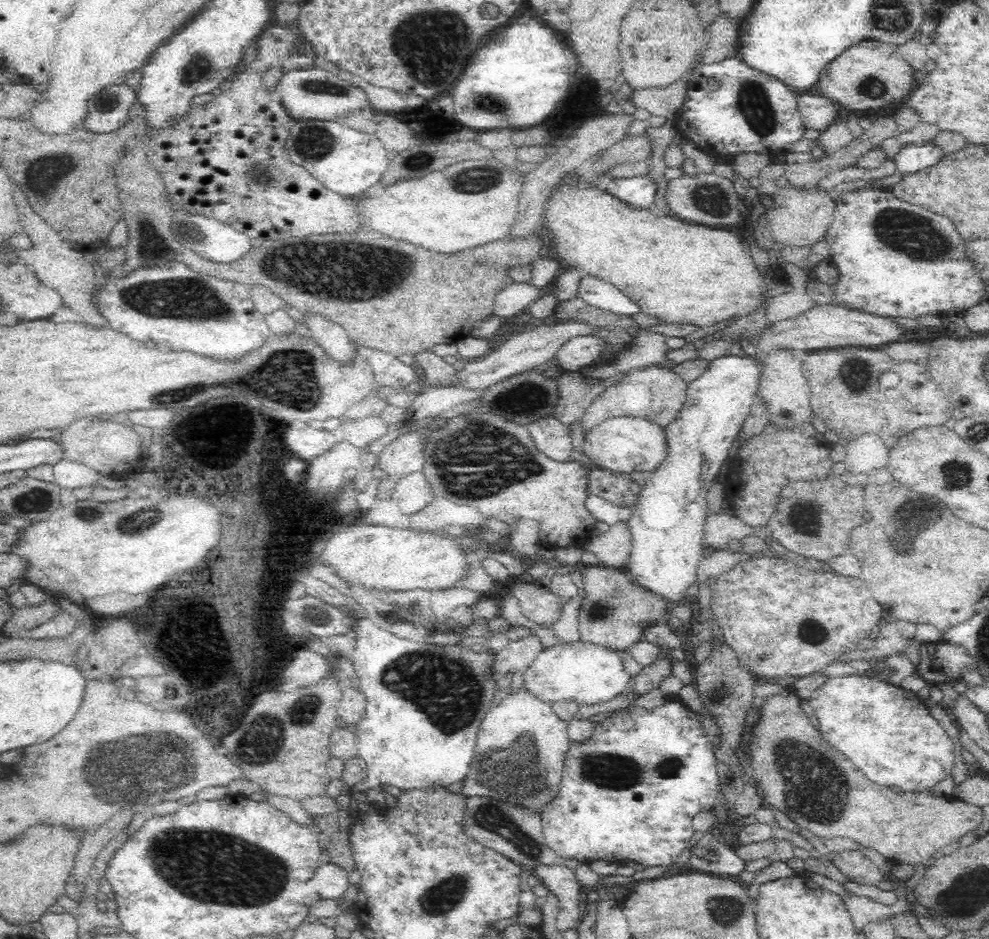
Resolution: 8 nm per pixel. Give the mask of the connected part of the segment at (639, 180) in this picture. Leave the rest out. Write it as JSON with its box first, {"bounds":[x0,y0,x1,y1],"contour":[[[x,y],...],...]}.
{"bounds":[607,171,658,208],"contour":[[[647,171],[644,174],[615,178],[607,185],[607,190],[638,208],[651,208],[658,192],[658,182]]]}

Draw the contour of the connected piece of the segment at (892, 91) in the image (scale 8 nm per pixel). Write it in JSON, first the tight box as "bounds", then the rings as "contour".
{"bounds":[818,38,917,110],"contour":[[[872,38],[849,46],[828,63],[819,77],[818,92],[838,106],[850,110],[872,110],[888,106],[911,94],[917,84],[915,69],[900,56],[895,43]]]}

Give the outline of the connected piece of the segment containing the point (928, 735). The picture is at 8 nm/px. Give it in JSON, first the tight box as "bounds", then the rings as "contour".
{"bounds":[808,673,954,790],"contour":[[[860,673],[848,676],[825,676],[824,680],[818,684],[818,688],[812,690],[808,699],[815,712],[816,721],[819,723],[819,731],[828,738],[828,742],[832,746],[836,746],[858,768],[862,768],[862,772],[866,772],[866,776],[870,776],[872,780],[876,780],[876,782],[881,782],[882,784],[895,784],[895,786],[903,790],[918,790],[918,788],[929,789],[929,787],[934,786],[940,780],[947,778],[950,775],[950,771],[954,768],[954,755],[952,740],[948,737],[944,728],[940,726],[938,720],[930,714],[924,700],[918,698],[916,695],[917,693],[910,690],[906,691],[900,685],[893,685],[887,682],[886,679],[879,680],[878,678],[873,678],[872,675]]]}

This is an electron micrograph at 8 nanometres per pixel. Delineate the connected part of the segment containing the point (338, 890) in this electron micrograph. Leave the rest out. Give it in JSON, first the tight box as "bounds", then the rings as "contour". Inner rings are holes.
{"bounds":[308,859,349,900],"contour":[[[322,859],[316,866],[308,885],[312,887],[318,899],[338,900],[342,898],[349,885],[347,873],[339,865]]]}

